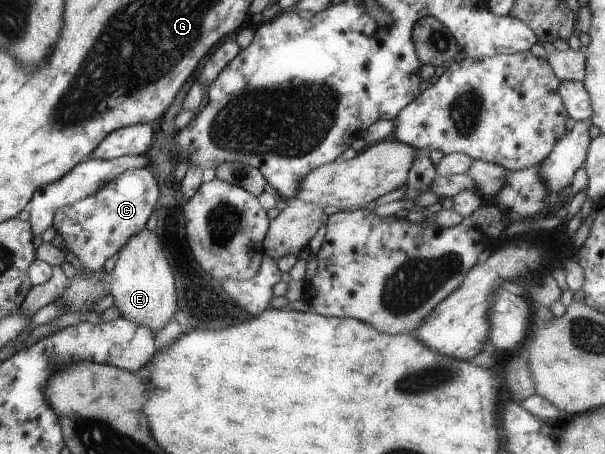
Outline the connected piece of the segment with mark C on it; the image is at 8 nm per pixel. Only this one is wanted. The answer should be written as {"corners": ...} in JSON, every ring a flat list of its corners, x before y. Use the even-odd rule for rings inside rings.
{"corners":[[136,168,121,173,98,193,57,209,53,226,63,235,65,249,74,253,84,265,82,272,91,276,103,269,105,261,119,253,128,241,146,229,146,222,157,210,160,181,152,169]]}

